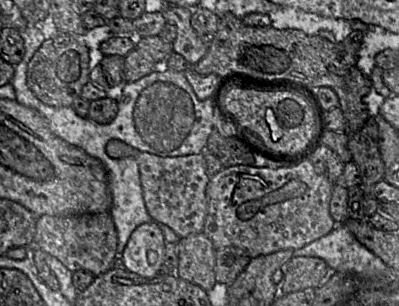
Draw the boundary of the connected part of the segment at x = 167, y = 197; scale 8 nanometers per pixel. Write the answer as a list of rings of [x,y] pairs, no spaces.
[[[140,152],[138,156],[131,158],[134,158],[138,164],[146,209],[153,221],[170,227],[181,239],[191,234],[203,232],[208,208],[206,187],[210,180],[206,172],[204,155],[161,157]]]

